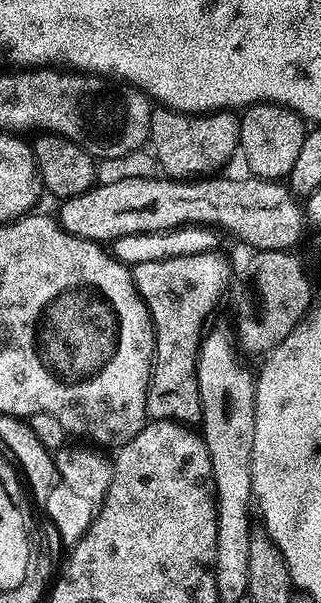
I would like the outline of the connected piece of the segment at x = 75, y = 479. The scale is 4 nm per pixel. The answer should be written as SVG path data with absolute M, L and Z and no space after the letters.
M75 444L55 452L54 461L61 475L61 483L54 489L44 507L66 545L77 543L90 527L90 521L102 507L102 499L114 472L113 460L107 454L104 456L96 453L97 450L88 445Z

